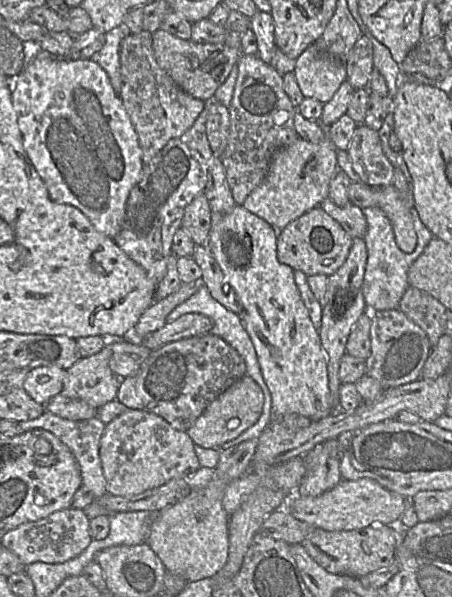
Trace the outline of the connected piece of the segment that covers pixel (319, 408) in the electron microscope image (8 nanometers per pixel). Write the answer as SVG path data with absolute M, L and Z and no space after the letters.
M235 205L227 214L212 213L207 247L233 288L241 306L239 316L253 342L263 379L271 394L272 421L287 414L299 414L317 421L335 411L329 389L326 355L319 332L313 326L295 284L294 270L277 259L278 232L243 206Z

